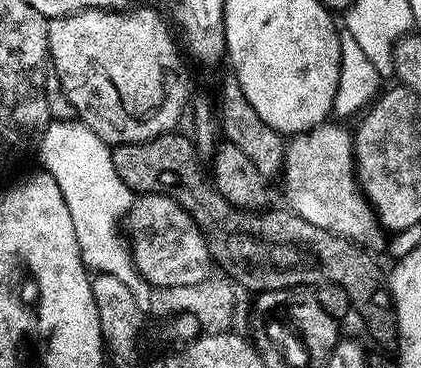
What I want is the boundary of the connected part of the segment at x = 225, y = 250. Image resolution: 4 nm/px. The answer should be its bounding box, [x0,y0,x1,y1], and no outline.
[111,131,398,350]

